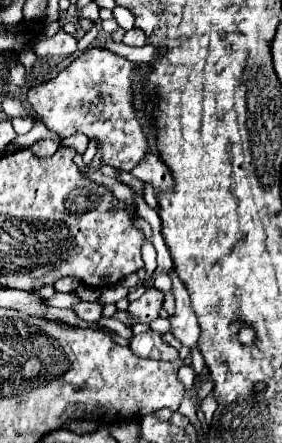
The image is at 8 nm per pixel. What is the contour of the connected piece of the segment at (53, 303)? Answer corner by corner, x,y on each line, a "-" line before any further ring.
55,293
51,298
44,299
45,303
51,307
71,308
74,304
81,302
75,293

